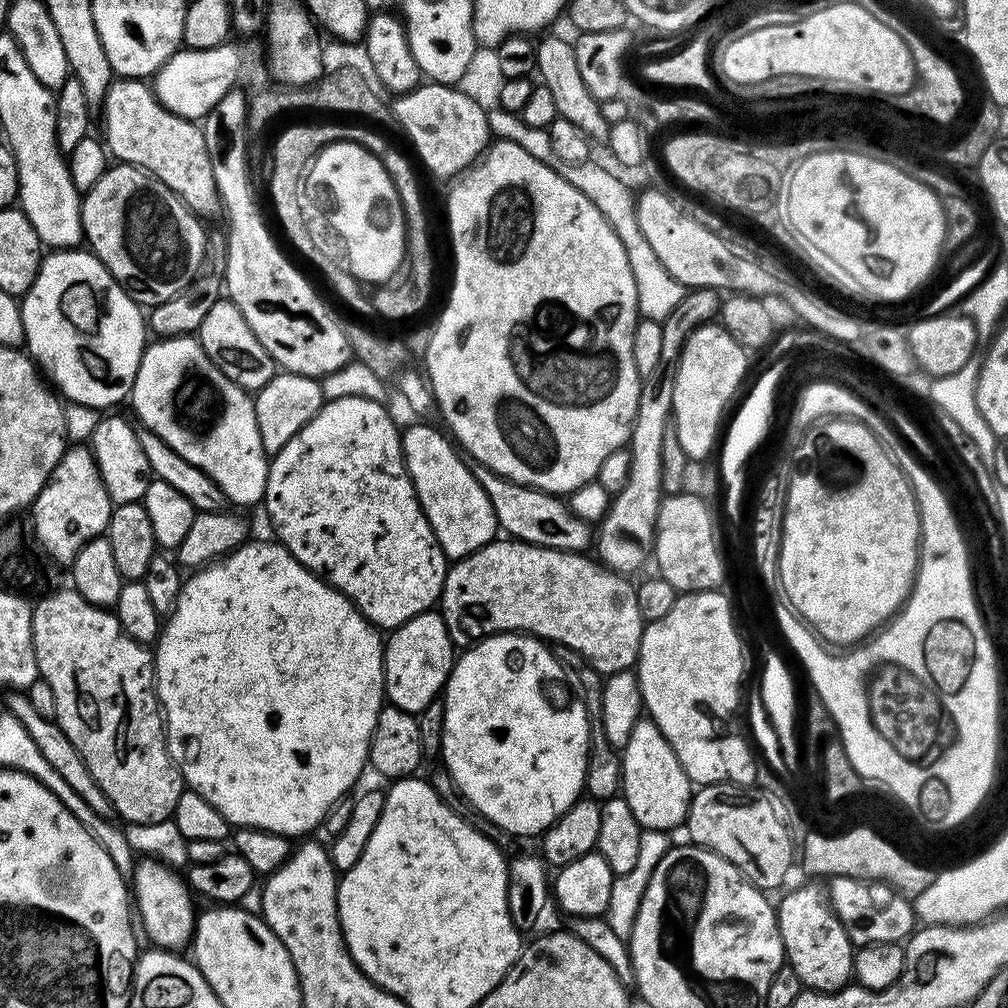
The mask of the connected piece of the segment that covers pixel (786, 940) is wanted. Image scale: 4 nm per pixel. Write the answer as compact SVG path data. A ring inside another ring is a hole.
M808 884L778 900L780 937L787 963L798 974L801 985L813 992L831 994L849 987L854 976L854 947L839 915L832 911L823 887Z

